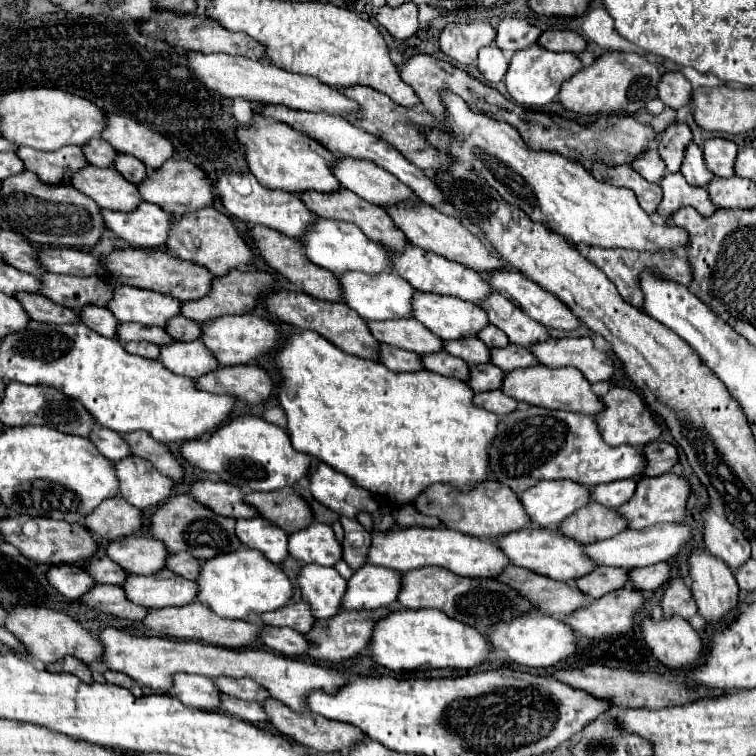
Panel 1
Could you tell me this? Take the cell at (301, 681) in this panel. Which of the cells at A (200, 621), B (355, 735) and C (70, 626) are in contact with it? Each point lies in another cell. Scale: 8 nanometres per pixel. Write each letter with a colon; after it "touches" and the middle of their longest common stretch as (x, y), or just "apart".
A: touches (200, 641)
B: touches (287, 706)
C: touches (102, 649)

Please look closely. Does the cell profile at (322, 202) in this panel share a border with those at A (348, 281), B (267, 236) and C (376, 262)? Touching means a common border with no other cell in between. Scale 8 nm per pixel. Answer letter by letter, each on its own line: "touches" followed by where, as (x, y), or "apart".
A: apart
B: apart
C: touches (355, 226)

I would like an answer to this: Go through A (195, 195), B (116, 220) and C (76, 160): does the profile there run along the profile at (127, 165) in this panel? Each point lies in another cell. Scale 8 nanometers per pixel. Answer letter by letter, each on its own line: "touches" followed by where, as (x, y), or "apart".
A: touches (142, 178)
B: apart
C: apart

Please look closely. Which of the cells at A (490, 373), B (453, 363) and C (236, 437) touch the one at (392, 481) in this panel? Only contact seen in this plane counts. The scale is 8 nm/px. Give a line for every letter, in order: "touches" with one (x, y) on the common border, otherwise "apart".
A: touches (469, 387)
B: touches (443, 375)
C: touches (298, 450)

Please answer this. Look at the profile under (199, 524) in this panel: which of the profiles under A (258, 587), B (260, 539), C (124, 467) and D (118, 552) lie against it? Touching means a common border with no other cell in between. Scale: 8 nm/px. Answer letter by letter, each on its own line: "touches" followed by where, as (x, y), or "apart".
A: touches (222, 553)
B: touches (236, 534)
C: touches (163, 502)
D: touches (161, 542)

